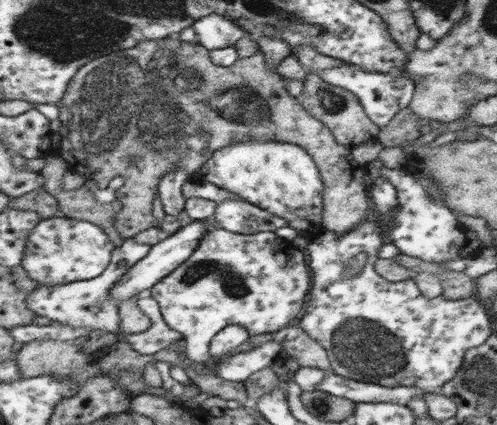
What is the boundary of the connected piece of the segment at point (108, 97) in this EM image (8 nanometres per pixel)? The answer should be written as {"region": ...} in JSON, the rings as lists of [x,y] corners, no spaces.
{"region":[[[171,35],[159,40],[150,38],[149,40],[140,41],[131,49],[112,52],[110,55],[93,59],[86,63],[86,65],[82,65],[82,67],[76,71],[74,77],[71,77],[68,83],[68,89],[66,89],[65,92],[66,94],[64,95],[63,100],[56,104],[60,111],[59,120],[61,121],[61,127],[58,132],[61,135],[59,143],[60,157],[62,157],[62,159],[66,159],[66,163],[70,166],[72,172],[83,175],[86,180],[94,179],[94,181],[96,181],[96,185],[100,189],[106,189],[106,187],[108,187],[108,183],[114,179],[127,180],[128,185],[120,187],[120,189],[115,193],[116,200],[120,200],[120,203],[122,204],[122,208],[120,211],[116,212],[116,216],[114,216],[115,229],[117,230],[118,236],[121,238],[132,238],[137,233],[146,231],[146,229],[161,227],[158,219],[156,219],[152,214],[152,207],[155,193],[156,191],[159,191],[160,178],[162,178],[166,172],[170,172],[170,170],[174,170],[176,166],[180,165],[182,168],[186,169],[188,177],[190,177],[192,173],[198,173],[198,171],[201,171],[201,165],[204,165],[204,162],[206,162],[208,158],[212,158],[213,153],[216,153],[216,150],[220,149],[221,146],[228,146],[230,144],[234,144],[234,142],[244,142],[244,140],[248,139],[263,139],[264,141],[291,143],[304,148],[311,154],[324,183],[321,223],[324,230],[335,233],[346,233],[356,228],[358,224],[364,221],[364,219],[367,219],[370,215],[371,202],[370,195],[367,192],[367,189],[369,189],[368,183],[366,182],[364,193],[364,179],[362,178],[362,175],[358,174],[358,171],[354,166],[350,164],[350,161],[348,161],[348,155],[351,153],[351,148],[338,143],[328,127],[326,127],[320,120],[311,117],[307,112],[305,112],[300,101],[297,101],[296,98],[293,98],[288,94],[286,88],[284,88],[280,74],[278,74],[278,72],[272,72],[270,68],[266,68],[266,56],[264,56],[264,52],[262,52],[262,50],[254,53],[253,56],[239,58],[238,61],[234,62],[228,68],[222,68],[214,65],[208,51],[196,42],[185,43],[177,36]]]}

